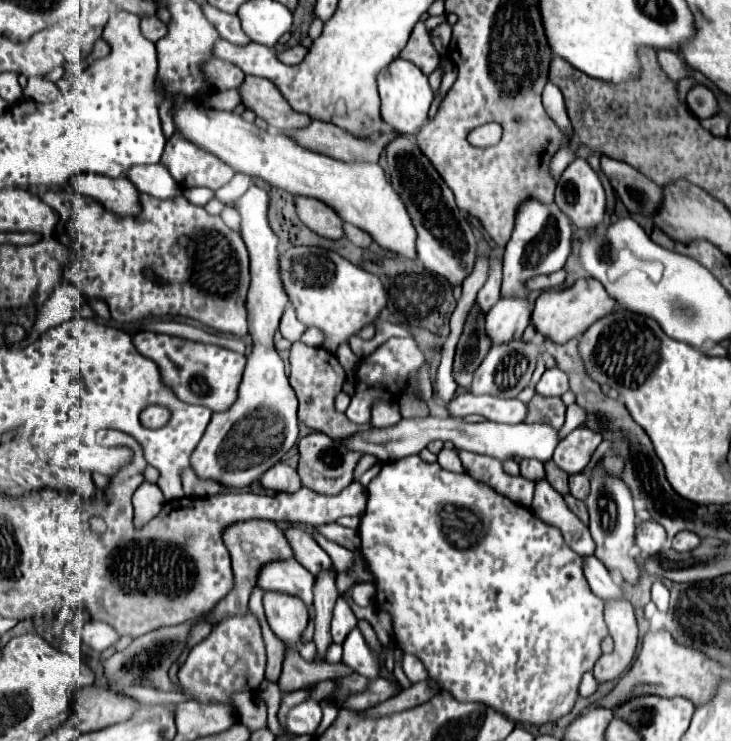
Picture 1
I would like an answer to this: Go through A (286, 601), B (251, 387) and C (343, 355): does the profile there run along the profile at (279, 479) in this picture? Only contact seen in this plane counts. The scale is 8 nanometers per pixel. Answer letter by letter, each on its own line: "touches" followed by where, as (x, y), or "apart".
A: apart
B: touches (268, 469)
C: apart

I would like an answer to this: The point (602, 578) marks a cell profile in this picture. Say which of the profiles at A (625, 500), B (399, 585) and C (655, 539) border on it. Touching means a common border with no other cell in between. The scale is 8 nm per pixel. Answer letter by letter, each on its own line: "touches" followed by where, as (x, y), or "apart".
A: touches (601, 563)
B: touches (589, 584)
C: apart

